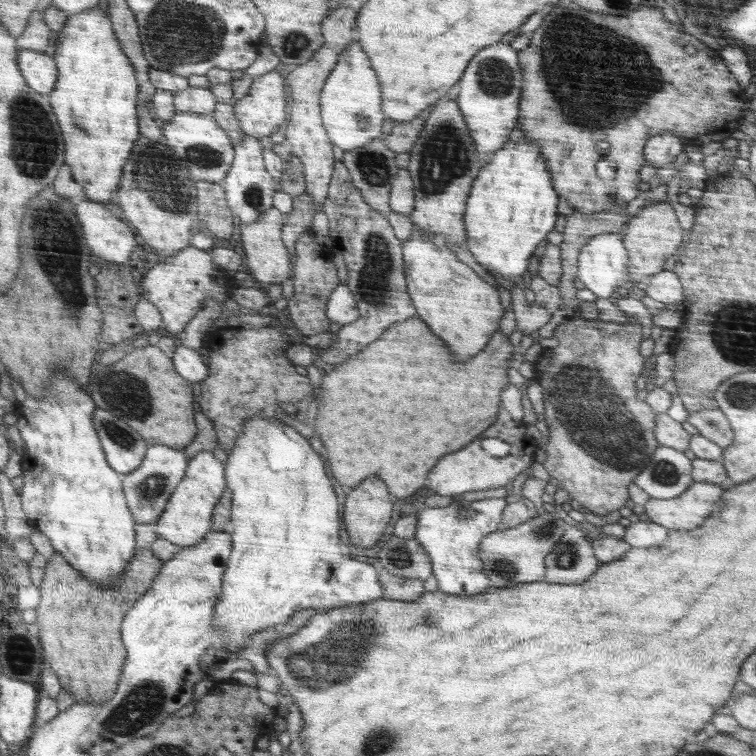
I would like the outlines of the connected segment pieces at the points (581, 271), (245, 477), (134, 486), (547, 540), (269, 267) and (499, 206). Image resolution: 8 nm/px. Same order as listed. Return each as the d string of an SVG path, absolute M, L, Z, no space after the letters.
M617 233L599 234L588 240L577 258L577 280L580 287L591 290L597 298L612 298L612 294L626 284L629 273L629 252Z
M254 415L245 422L233 451L226 458L226 480L233 493L232 523L229 527L233 550L222 580L222 594L214 605L214 628L227 632L230 659L248 648L251 635L262 629L286 624L294 612L304 608L338 609L383 596L384 588L374 564L344 558L338 550L340 510L334 488L324 472L324 462L294 427Z
M163 444L149 446L141 466L136 471L125 474L124 480L126 500L129 500L133 519L137 520L138 524L152 525L161 518L173 492L180 486L181 480L185 478L188 466L189 461L186 461L182 451Z
M559 510L553 513L537 513L537 515L504 531L487 534L479 544L479 559L483 562L483 570L487 574L491 586L512 588L516 584L537 583L545 580L545 556L553 551L563 538L569 520Z
M269 208L255 223L241 223L241 245L246 254L246 268L256 278L257 285L271 286L282 284L293 273L294 265L290 263L290 254L282 242L284 214L280 210Z
M510 142L505 146L502 152L498 152L498 156L494 156L494 160L483 166L473 192L469 195L465 211L465 244L468 244L467 248L474 254L476 262L490 274L518 282L523 276L531 274L530 260L534 260L534 252L538 252L538 248L550 240L550 232L554 232L556 220L562 216L563 198L555 191L546 160L540 156L536 144Z

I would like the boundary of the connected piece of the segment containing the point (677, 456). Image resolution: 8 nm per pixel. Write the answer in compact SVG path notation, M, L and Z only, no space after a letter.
M660 446L637 476L637 485L652 499L680 496L693 483L691 460L682 451Z

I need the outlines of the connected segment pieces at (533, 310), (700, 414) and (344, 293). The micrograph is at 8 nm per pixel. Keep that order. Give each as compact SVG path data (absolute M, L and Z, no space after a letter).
M516 283L509 291L517 328L523 332L523 336L539 330L550 322L550 310L542 310L540 306L532 305L526 301L523 286Z
M700 409L688 415L687 421L698 430L699 435L709 438L724 449L734 440L734 431L720 409Z
M346 283L338 285L330 295L325 308L326 316L332 323L345 324L354 323L358 319L358 310L356 310L357 301L350 292Z

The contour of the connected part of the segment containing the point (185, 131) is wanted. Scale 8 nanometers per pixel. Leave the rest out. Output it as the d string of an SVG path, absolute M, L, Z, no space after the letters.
M177 111L161 128L164 139L174 152L182 157L186 167L193 174L194 180L222 183L232 167L232 158L236 158L236 150L232 150L232 138L212 115L195 114Z

